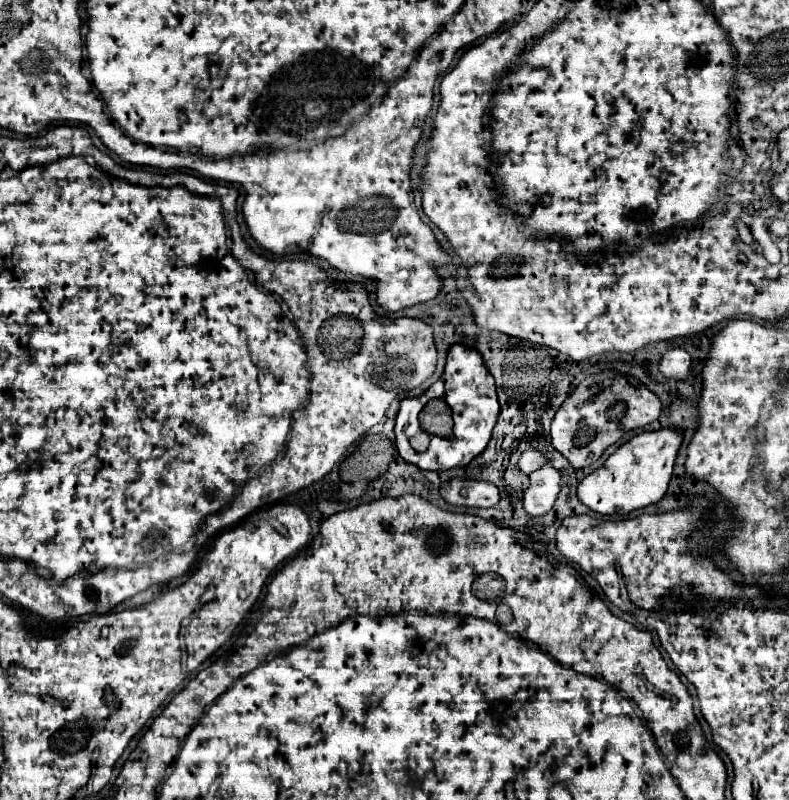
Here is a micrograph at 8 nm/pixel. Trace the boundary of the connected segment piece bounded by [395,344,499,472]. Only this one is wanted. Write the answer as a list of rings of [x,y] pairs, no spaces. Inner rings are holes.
[[[453,344],[447,356],[447,364],[445,364],[445,372],[441,376],[439,382],[435,382],[423,396],[419,398],[405,398],[401,402],[401,408],[395,420],[395,446],[397,452],[405,462],[417,464],[421,470],[433,470],[433,472],[443,472],[443,470],[451,470],[451,468],[463,468],[467,466],[475,456],[479,456],[491,438],[491,432],[495,428],[499,416],[499,402],[497,402],[497,392],[495,392],[495,380],[489,374],[489,370],[485,368],[485,362],[481,358],[481,354],[473,348],[461,346],[461,344]],[[429,398],[443,398],[451,412],[453,412],[453,436],[451,438],[439,438],[439,436],[431,436],[429,448],[425,452],[415,452],[411,446],[411,436],[419,434],[419,412],[421,408],[429,402]]]

